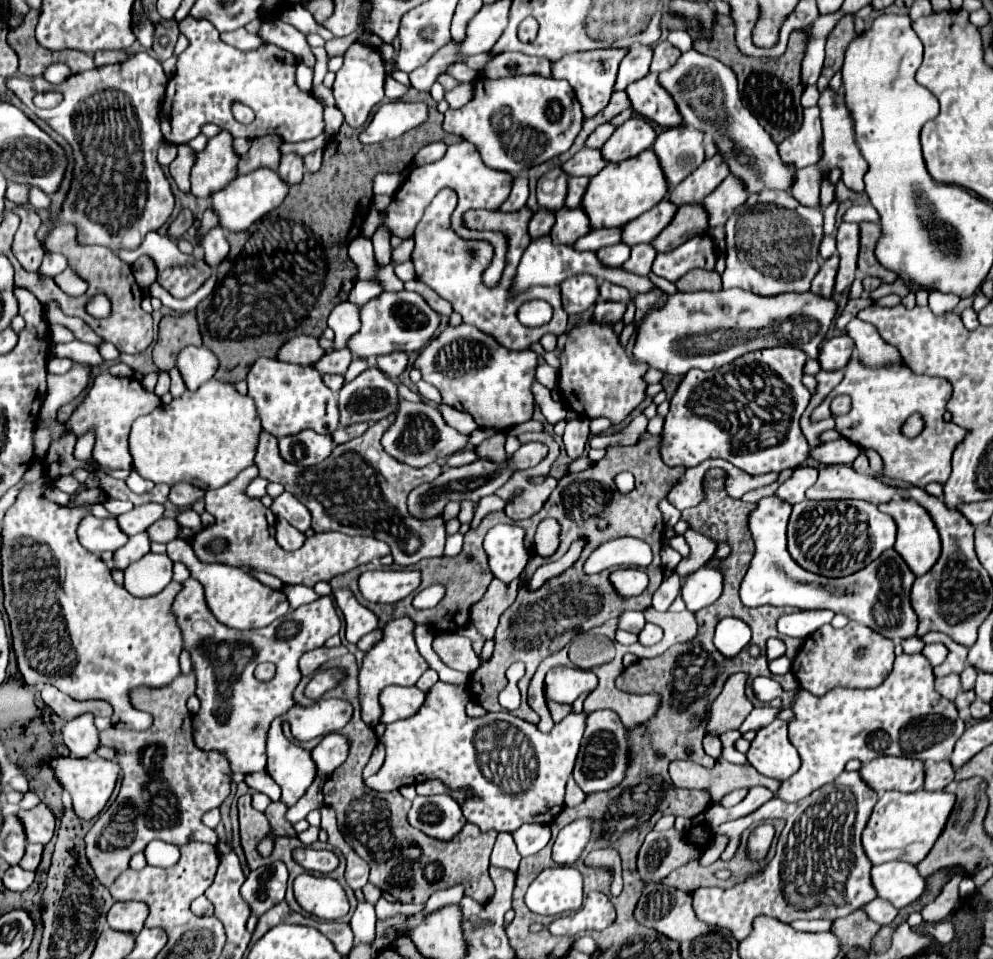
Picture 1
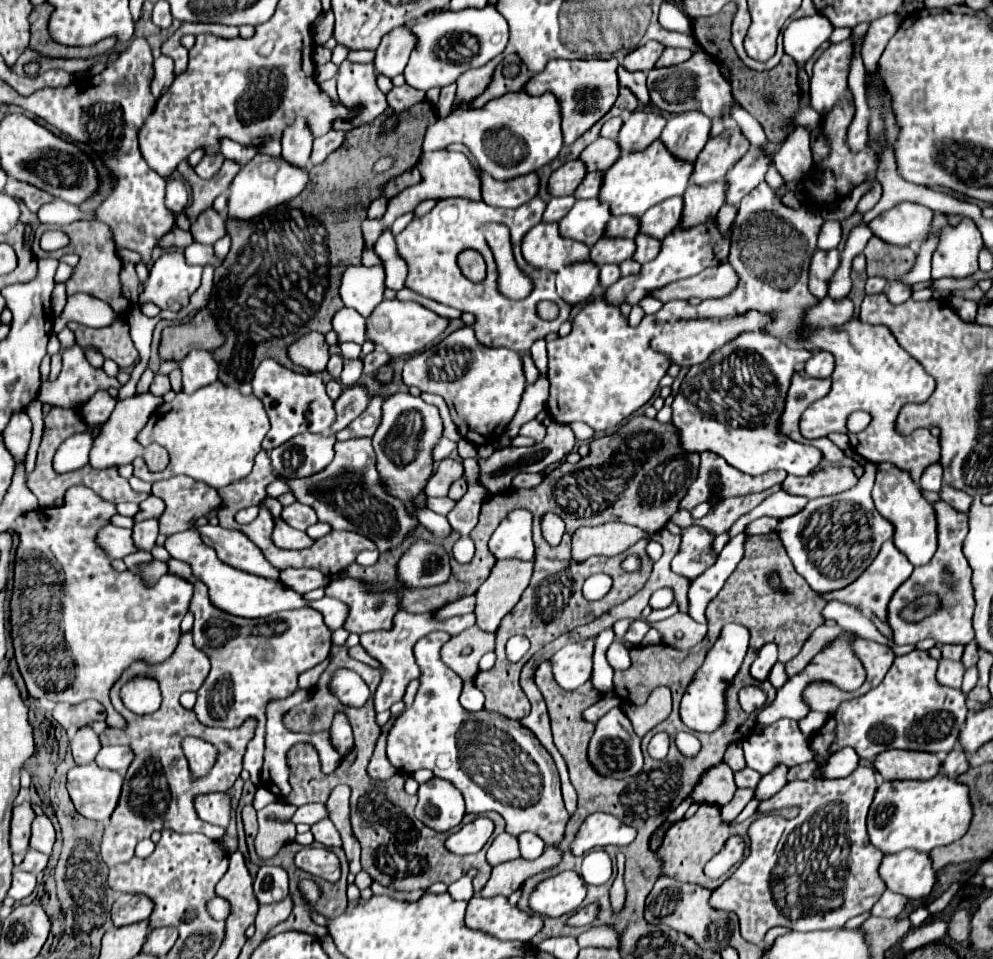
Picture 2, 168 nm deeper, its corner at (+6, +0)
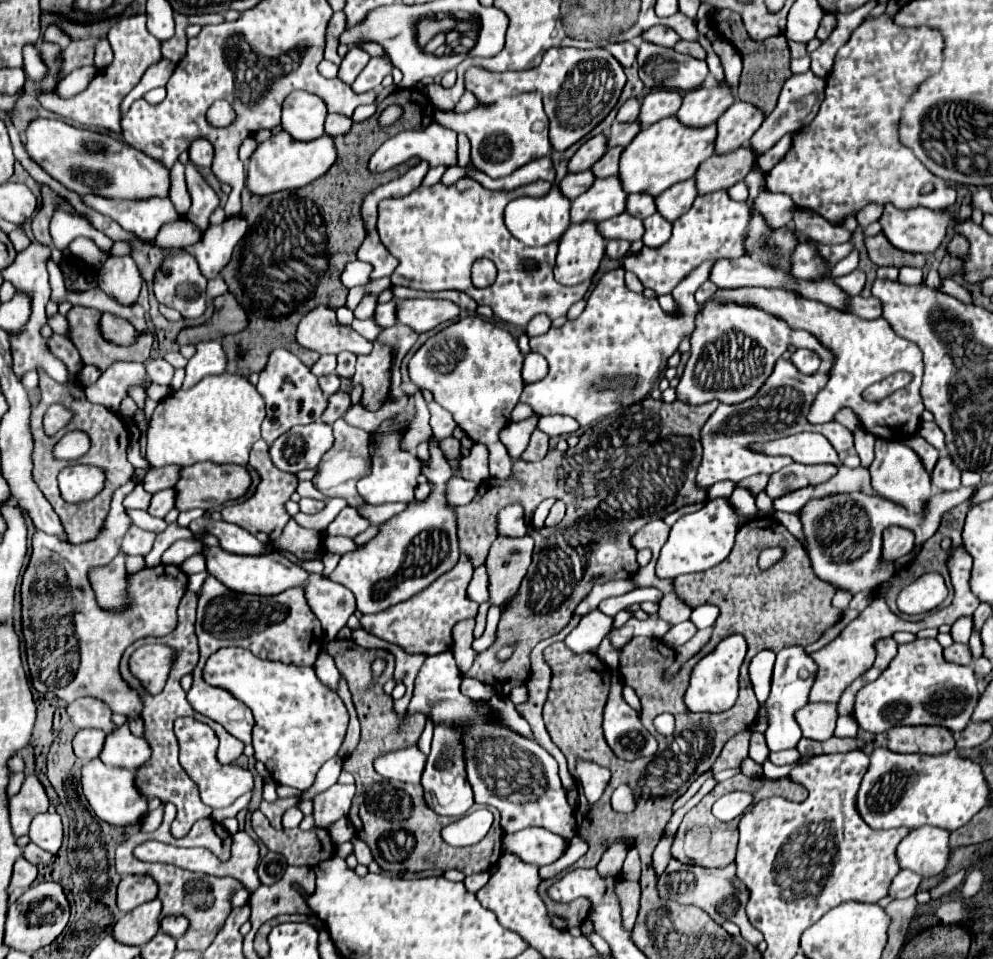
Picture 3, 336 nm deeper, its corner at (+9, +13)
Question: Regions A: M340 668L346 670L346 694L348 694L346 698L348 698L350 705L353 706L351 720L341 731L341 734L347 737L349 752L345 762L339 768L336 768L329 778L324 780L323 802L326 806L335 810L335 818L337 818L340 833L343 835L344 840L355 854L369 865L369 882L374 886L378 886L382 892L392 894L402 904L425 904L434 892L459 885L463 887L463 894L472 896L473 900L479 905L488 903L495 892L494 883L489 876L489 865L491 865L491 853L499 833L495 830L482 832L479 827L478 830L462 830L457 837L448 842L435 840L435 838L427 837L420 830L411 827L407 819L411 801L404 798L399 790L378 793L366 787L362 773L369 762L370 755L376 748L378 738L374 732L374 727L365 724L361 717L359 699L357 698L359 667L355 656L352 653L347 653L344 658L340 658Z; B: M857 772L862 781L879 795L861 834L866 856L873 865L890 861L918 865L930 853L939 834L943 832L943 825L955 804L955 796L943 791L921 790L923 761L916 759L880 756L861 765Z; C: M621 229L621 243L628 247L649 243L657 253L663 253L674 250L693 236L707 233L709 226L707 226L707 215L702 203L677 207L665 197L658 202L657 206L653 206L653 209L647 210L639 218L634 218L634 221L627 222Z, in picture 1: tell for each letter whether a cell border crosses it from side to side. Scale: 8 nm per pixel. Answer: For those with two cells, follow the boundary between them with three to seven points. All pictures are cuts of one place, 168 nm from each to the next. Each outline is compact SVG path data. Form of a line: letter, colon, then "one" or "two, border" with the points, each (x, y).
A: one
B: two, border (920, 790), (917, 789), (909, 792), (889, 790), (879, 795)
C: two, border (678, 207), (669, 222), (648, 242)

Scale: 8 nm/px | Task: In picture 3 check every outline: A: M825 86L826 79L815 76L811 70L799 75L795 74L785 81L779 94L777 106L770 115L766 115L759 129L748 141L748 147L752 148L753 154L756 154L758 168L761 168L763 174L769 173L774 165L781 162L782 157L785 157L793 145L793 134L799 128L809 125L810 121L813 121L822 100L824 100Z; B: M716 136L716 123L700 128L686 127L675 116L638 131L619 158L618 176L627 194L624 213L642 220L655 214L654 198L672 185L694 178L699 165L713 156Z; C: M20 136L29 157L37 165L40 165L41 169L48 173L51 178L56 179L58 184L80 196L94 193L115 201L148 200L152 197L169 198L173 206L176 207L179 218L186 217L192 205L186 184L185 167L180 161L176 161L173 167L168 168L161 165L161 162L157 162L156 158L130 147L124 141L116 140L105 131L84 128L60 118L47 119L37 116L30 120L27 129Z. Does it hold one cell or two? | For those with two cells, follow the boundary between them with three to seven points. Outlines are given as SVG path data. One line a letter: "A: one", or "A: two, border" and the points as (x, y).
A: two, border (792, 134), (786, 133), (781, 136), (758, 158)
B: two, border (627, 194), (645, 192), (653, 198)
C: two, border (169, 168), (169, 183), (168, 197)

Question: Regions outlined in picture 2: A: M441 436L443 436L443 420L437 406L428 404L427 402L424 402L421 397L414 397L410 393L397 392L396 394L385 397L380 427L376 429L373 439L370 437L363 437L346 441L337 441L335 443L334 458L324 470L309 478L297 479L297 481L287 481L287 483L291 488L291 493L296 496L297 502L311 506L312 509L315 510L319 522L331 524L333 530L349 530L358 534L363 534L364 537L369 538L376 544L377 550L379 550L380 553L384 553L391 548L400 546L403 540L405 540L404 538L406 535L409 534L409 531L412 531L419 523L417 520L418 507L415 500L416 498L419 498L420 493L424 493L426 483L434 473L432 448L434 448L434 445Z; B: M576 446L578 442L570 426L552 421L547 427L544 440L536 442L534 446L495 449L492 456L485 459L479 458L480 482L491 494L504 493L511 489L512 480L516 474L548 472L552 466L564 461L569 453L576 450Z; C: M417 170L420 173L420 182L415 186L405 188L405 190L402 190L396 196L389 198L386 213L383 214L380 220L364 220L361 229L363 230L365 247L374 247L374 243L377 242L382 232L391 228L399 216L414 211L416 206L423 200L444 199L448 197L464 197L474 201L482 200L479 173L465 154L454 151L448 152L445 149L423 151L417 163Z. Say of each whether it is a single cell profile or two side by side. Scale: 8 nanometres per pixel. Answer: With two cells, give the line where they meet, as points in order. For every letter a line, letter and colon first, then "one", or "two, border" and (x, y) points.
A: two, border (373, 439), (372, 449), (379, 484), (389, 495), (396, 497), (407, 513), (416, 519)
B: one
C: one

